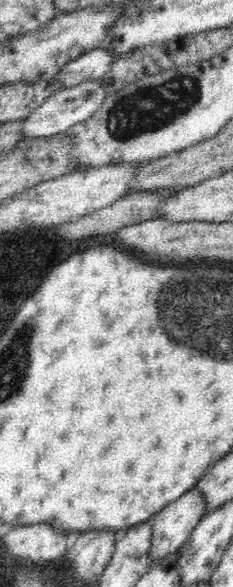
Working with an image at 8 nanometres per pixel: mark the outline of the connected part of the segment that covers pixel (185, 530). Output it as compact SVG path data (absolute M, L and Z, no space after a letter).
M196 486L159 510L155 516L155 522L152 524L151 546L147 556L150 562L159 564L163 558L169 557L169 554L178 552L206 512L204 496L200 494Z

